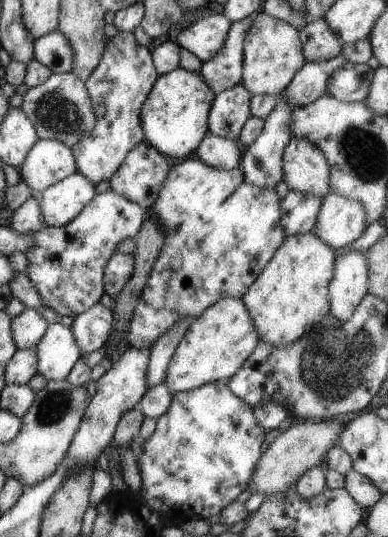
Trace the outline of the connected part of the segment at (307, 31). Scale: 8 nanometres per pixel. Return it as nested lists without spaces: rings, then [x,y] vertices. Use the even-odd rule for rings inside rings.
[[[324,18],[308,21],[299,33],[307,62],[333,59],[344,49],[339,36],[327,25]]]

